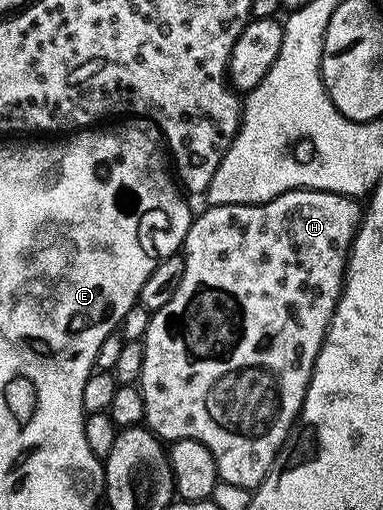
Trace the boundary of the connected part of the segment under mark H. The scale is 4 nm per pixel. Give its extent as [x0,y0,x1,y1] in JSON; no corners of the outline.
[140,190,364,491]

